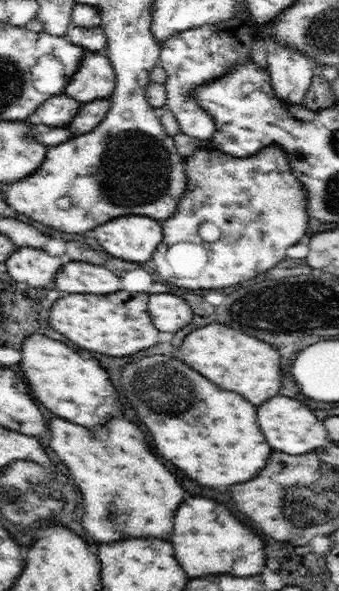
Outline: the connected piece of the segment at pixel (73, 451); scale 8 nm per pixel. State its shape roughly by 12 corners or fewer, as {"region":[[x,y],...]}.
{"region":[[54,416],[100,544],[170,538],[184,490],[124,418]]}

